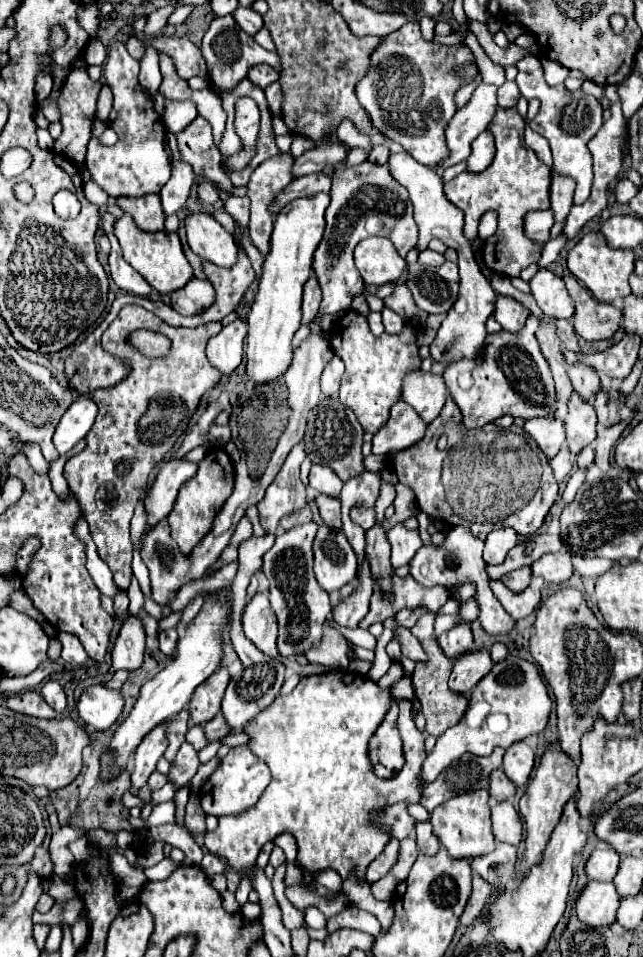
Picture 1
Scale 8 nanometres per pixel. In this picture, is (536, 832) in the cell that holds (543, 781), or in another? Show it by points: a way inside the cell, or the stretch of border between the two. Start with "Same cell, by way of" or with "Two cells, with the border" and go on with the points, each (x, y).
Same cell, by way of (533, 807)

